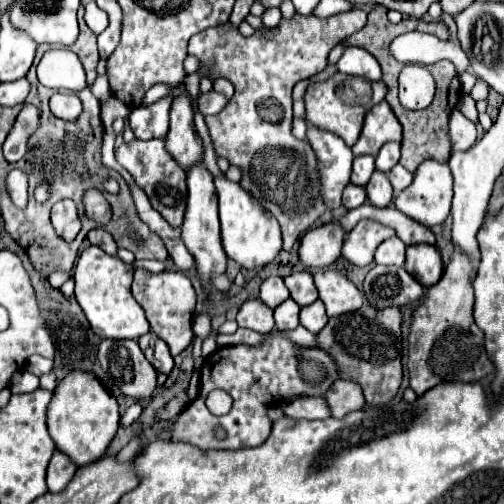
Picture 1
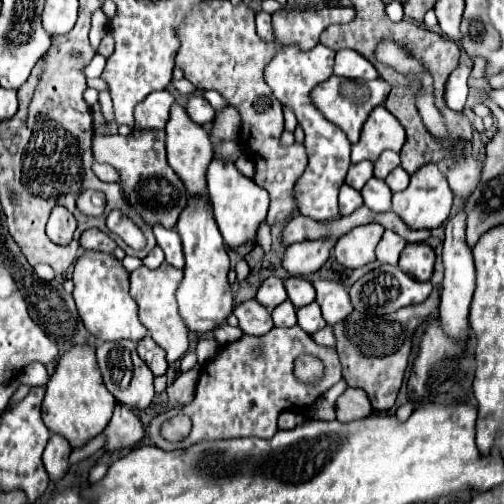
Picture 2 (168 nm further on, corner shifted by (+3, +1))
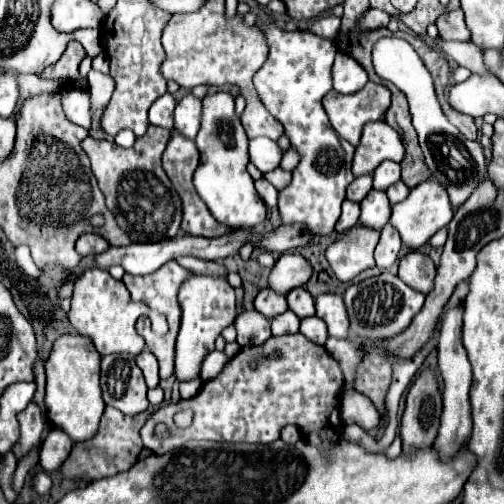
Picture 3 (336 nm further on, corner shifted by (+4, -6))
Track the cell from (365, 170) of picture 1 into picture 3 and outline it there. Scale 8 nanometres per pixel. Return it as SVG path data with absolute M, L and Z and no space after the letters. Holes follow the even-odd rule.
M370 174L358 176L358 178L354 178L354 182L348 186L346 198L352 200L352 202L362 202L362 198L368 194L370 188L372 188L372 176L370 176Z

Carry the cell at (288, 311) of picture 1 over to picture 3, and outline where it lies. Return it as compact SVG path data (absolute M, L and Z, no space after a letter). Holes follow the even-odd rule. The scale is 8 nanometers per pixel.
M286 310L284 314L272 318L272 334L282 336L282 334L296 334L300 326L300 320L294 316L294 312Z

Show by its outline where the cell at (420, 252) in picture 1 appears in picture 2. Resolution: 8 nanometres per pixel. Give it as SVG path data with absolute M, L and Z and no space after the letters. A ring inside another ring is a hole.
M409 243L399 257L399 269L417 281L429 281L433 265L435 253L427 243Z

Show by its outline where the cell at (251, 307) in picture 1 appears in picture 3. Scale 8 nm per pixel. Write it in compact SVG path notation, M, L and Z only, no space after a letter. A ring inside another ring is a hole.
M256 310L238 314L234 320L234 326L238 332L236 342L240 346L260 346L272 336L270 334L270 320Z

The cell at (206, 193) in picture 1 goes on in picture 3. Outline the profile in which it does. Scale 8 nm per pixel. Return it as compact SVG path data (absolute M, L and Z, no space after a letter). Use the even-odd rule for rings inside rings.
M192 274L178 292L178 304L182 308L182 324L176 340L176 372L178 380L192 380L200 374L200 364L208 352L214 350L214 340L236 318L234 288L222 276Z

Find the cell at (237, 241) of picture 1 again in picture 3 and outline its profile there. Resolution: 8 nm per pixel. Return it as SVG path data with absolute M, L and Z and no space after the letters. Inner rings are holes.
M216 92L202 102L202 128L196 136L200 166L194 172L194 186L220 224L226 224L230 230L254 228L264 222L266 206L254 188L254 180L246 172L248 136L234 114L234 96L228 92Z

